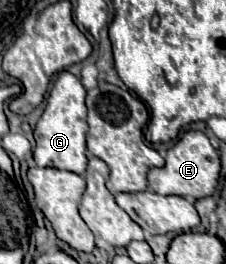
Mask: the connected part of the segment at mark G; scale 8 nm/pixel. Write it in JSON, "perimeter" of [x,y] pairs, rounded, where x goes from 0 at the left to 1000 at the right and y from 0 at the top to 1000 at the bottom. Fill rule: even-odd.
{"perimeter":[[[301,265],[265,273],[230,348],[204,386],[204,417],[177,439],[159,485],[150,485],[150,523],[159,523],[159,561],[150,561],[150,606],[168,629],[212,629],[212,636],[257,636],[257,644],[301,644],[327,659],[372,659],[381,652],[381,500],[389,500],[385,405],[372,394],[381,341],[354,318],[354,303],[310,280]]]}

